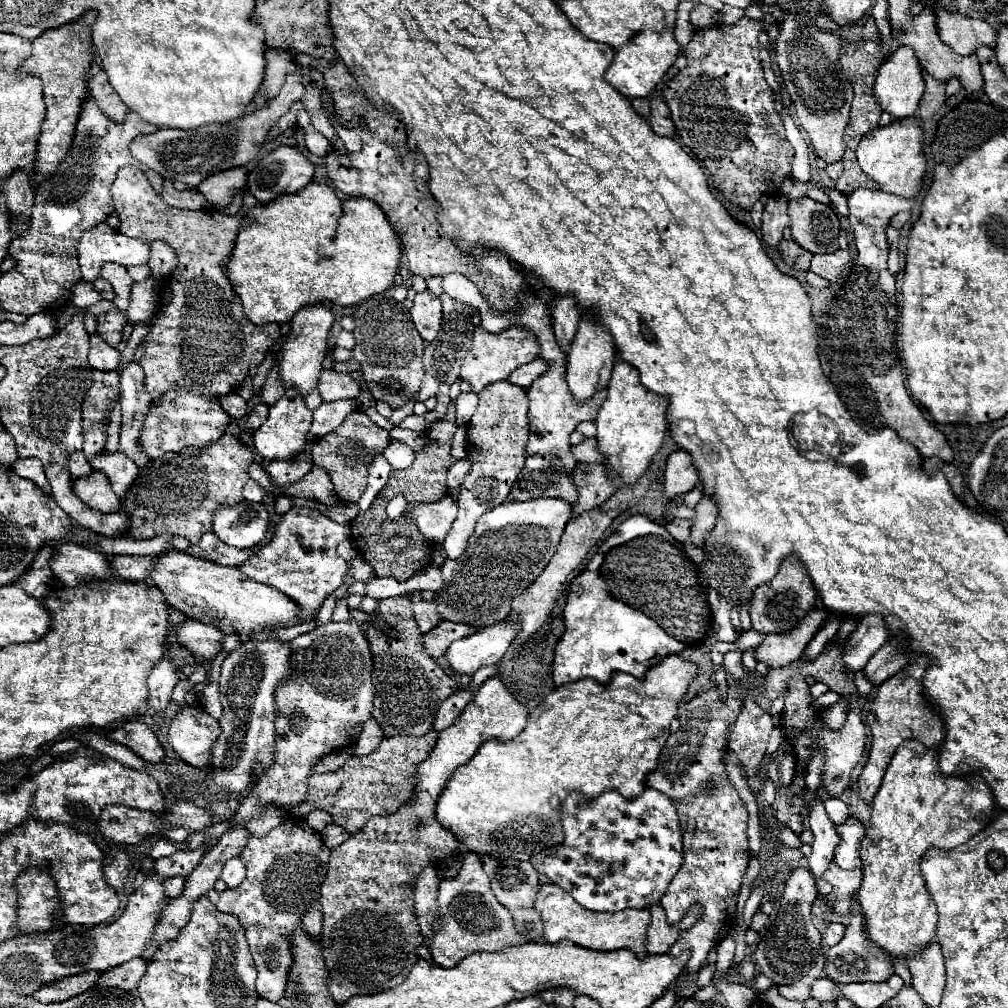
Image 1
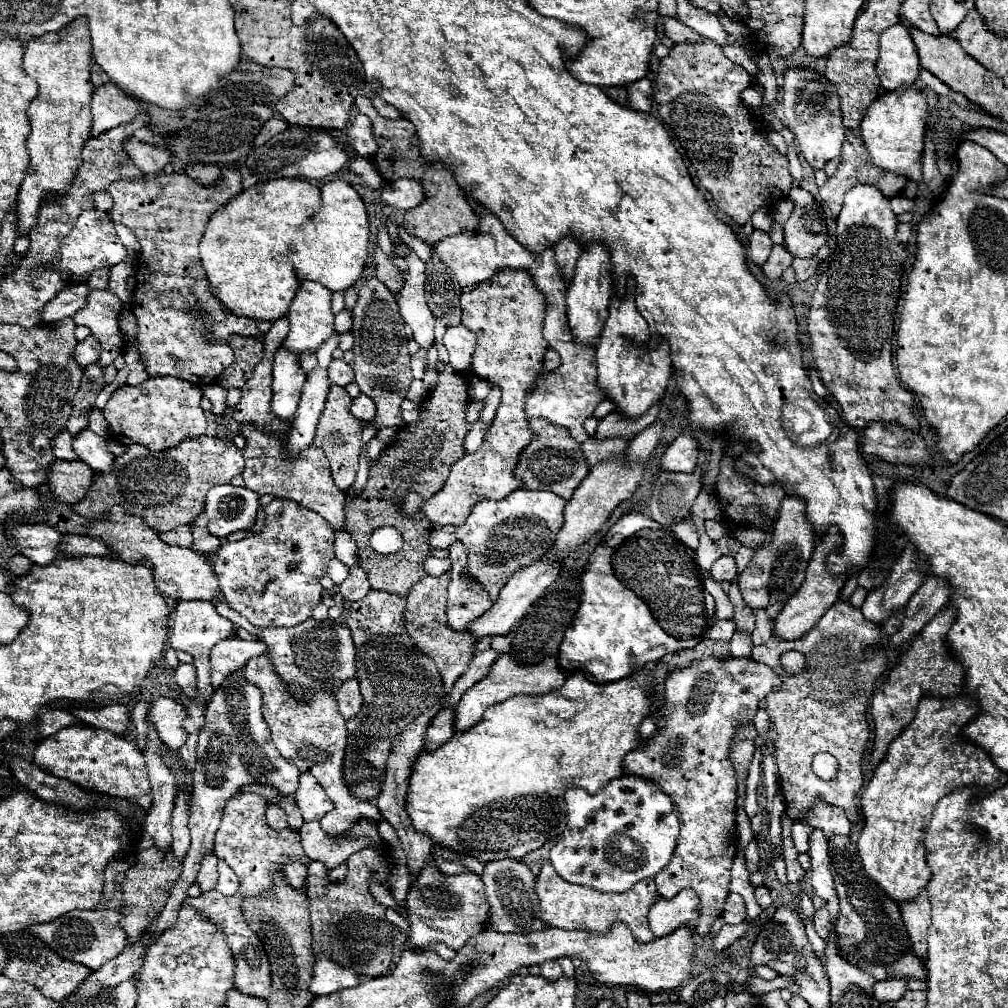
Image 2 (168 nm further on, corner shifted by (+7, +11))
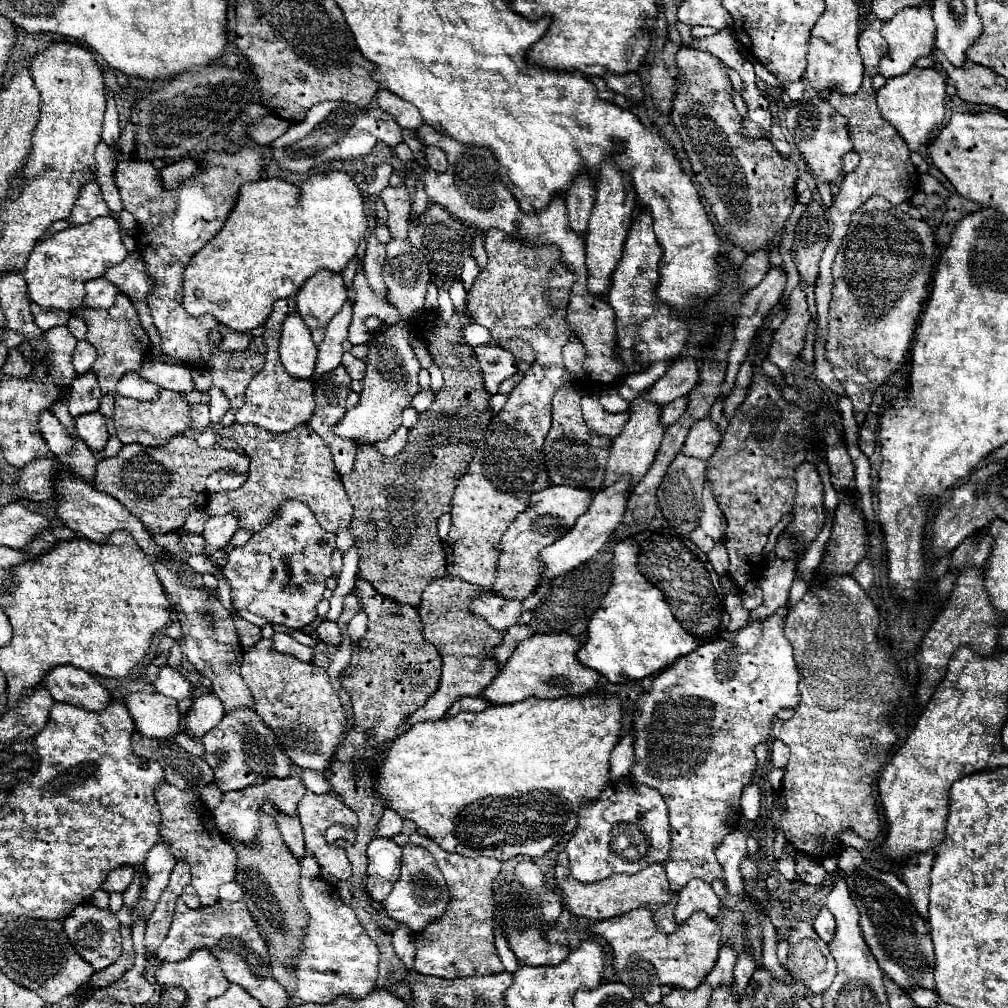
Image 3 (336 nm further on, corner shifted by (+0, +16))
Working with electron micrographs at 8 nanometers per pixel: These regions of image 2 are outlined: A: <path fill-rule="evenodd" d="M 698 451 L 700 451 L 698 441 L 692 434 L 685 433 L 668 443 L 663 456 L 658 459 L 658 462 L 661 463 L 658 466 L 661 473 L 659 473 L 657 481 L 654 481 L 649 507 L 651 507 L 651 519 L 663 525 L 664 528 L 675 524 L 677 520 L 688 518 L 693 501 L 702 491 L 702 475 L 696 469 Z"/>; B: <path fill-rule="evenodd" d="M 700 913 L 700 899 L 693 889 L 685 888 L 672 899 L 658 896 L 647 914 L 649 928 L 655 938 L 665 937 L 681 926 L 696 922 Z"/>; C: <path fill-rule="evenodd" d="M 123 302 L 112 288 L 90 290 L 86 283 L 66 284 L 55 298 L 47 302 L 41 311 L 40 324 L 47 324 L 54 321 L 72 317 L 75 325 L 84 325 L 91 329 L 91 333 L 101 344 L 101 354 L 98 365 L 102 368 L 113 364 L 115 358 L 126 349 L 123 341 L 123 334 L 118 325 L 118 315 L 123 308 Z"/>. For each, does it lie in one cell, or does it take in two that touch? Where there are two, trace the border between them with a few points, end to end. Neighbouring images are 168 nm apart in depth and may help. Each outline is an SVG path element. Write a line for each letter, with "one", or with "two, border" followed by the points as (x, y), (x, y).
A: two, border (661, 470), (676, 472), (696, 471)
B: one
C: two, border (90, 290), (86, 294), (84, 305), (72, 316)

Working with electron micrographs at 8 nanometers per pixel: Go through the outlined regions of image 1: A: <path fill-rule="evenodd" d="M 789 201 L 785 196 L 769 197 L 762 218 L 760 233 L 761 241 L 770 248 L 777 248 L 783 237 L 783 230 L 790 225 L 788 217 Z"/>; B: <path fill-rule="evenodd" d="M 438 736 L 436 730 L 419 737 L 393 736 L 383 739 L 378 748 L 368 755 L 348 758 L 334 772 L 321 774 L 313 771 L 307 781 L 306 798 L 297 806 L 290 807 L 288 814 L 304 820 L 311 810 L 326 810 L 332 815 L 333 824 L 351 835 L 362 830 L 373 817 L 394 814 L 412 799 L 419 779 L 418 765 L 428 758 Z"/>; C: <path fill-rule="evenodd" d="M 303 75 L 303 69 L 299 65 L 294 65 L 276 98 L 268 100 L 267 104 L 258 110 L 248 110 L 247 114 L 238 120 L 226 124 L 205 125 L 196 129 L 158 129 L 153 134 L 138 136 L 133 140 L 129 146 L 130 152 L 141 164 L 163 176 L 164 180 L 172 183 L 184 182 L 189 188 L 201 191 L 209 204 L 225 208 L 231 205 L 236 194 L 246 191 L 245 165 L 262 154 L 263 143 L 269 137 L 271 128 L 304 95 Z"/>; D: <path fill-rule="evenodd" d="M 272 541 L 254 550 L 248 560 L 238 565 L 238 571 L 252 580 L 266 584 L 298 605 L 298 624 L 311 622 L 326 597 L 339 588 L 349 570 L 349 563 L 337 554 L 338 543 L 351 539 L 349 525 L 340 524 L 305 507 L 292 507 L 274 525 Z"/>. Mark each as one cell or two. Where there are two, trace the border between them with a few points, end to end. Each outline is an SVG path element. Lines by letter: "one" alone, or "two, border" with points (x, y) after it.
A: one
B: one
C: two, border (244, 167), (236, 166), (211, 173), (197, 188)
D: one

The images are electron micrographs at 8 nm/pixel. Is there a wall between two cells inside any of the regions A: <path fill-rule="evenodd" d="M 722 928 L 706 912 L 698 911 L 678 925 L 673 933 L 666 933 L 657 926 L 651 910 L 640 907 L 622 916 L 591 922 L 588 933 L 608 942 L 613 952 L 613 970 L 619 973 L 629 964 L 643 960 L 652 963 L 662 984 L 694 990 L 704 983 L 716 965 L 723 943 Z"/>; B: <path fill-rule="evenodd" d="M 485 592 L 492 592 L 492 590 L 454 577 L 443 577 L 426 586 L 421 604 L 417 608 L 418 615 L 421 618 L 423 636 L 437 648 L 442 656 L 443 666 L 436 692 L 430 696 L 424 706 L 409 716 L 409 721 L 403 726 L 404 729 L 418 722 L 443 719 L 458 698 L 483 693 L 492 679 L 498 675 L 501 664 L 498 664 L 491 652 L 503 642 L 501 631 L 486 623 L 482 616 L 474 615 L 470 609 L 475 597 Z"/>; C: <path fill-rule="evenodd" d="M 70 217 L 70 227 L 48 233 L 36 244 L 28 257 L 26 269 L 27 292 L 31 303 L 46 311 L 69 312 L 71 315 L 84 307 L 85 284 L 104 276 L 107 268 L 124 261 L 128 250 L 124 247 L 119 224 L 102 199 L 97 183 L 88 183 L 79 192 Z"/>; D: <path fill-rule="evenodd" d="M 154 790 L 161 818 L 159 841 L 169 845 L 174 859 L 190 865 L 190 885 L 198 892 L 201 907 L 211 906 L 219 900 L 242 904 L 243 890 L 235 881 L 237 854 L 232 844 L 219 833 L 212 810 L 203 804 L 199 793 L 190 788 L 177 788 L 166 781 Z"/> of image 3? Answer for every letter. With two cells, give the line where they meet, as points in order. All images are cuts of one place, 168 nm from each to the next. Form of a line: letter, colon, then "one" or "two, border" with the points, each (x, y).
A: one
B: one
C: two, border (110, 215), (95, 217), (85, 223), (71, 225)
D: two, border (234, 881), (227, 881), (218, 889), (219, 899)

